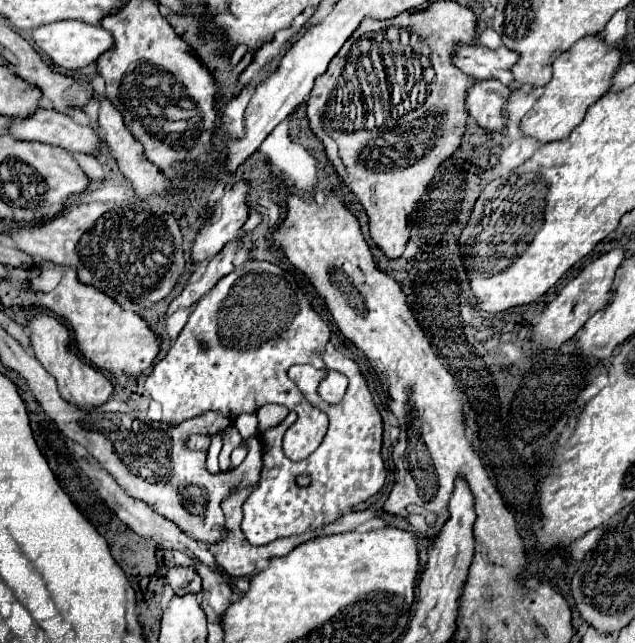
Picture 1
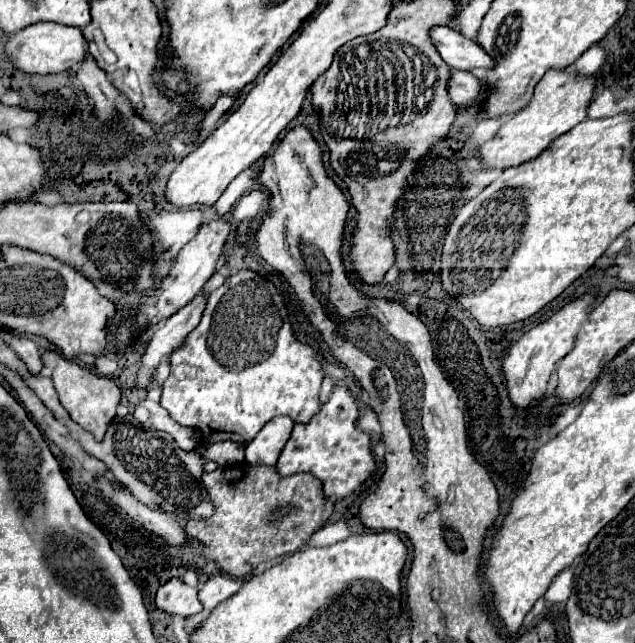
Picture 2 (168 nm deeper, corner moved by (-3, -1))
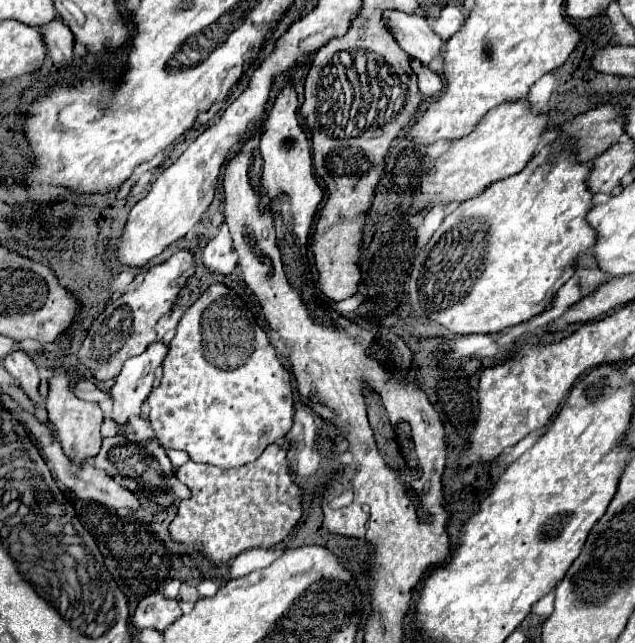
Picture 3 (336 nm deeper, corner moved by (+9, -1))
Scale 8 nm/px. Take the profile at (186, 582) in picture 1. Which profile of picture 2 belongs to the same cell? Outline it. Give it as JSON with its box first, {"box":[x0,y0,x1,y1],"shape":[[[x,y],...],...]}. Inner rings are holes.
{"box":[156,578,202,618],"shape":[[[170,578],[158,588],[156,606],[168,614],[180,614],[186,618],[202,610],[196,588],[184,584],[180,578]]]}

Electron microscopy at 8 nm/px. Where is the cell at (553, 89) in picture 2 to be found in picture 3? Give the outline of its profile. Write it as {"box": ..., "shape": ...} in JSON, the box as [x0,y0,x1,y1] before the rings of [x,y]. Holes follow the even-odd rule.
{"box":[410,100,548,214],"shape":[[[524,100],[506,102],[492,108],[482,122],[468,136],[454,140],[450,148],[420,176],[416,198],[412,200],[410,212],[418,214],[428,206],[464,202],[482,194],[492,182],[518,174],[532,158],[542,132],[546,130],[548,116],[534,114]]]}

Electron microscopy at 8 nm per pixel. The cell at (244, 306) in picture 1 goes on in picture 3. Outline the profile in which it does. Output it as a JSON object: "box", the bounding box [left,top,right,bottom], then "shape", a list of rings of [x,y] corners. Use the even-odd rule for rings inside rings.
{"box":[148,284,294,468],"shape":[[[212,284],[188,310],[186,314],[182,316],[180,324],[178,324],[178,330],[176,330],[176,336],[170,344],[170,352],[162,364],[164,368],[164,374],[160,378],[160,384],[150,392],[148,396],[148,404],[150,404],[150,426],[152,430],[160,436],[160,442],[166,446],[166,448],[174,448],[174,450],[182,450],[190,456],[192,462],[200,462],[200,464],[210,464],[210,466],[218,466],[218,468],[238,468],[238,466],[244,466],[252,460],[256,460],[264,448],[272,442],[278,442],[280,438],[284,438],[284,434],[292,428],[292,414],[294,414],[294,402],[292,402],[292,384],[290,384],[290,372],[280,364],[280,360],[276,358],[276,352],[274,348],[270,346],[268,342],[268,336],[266,332],[256,324],[254,320],[254,314],[250,312],[250,308],[246,306],[246,302],[234,294],[228,286],[224,284]]]}

